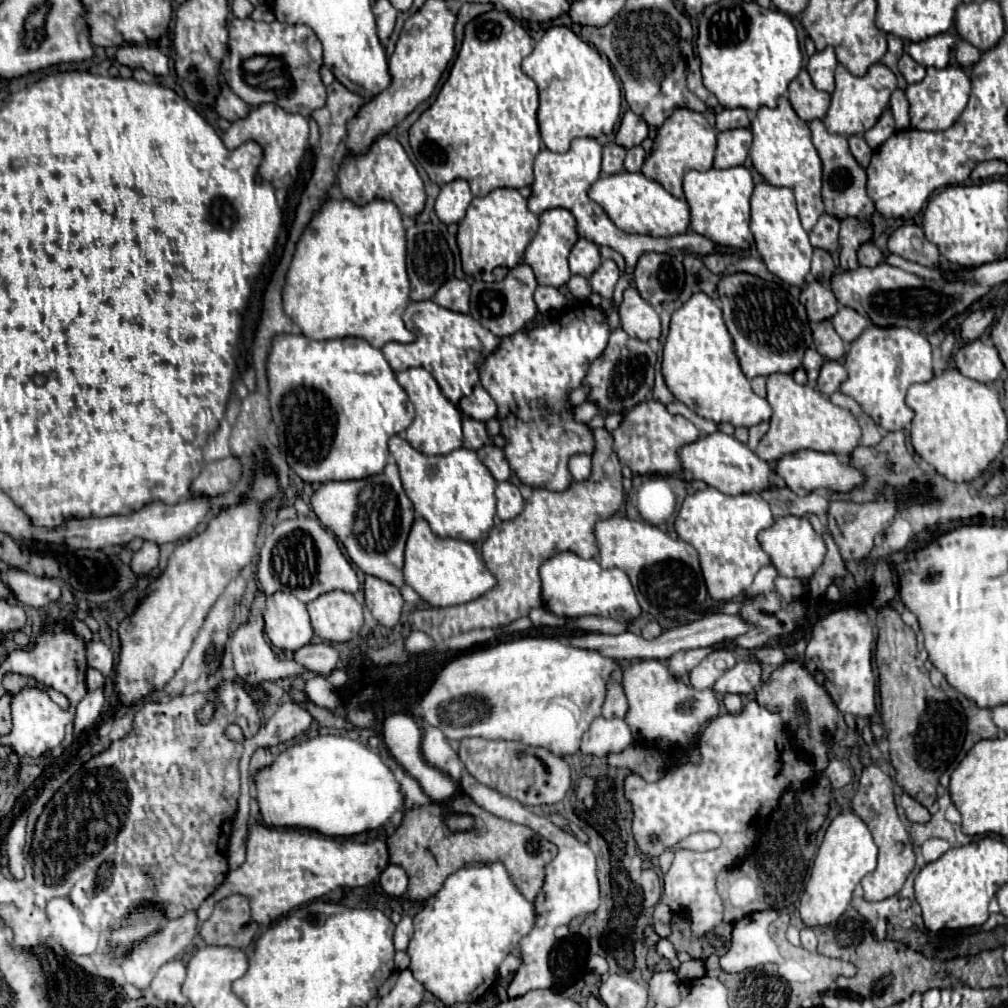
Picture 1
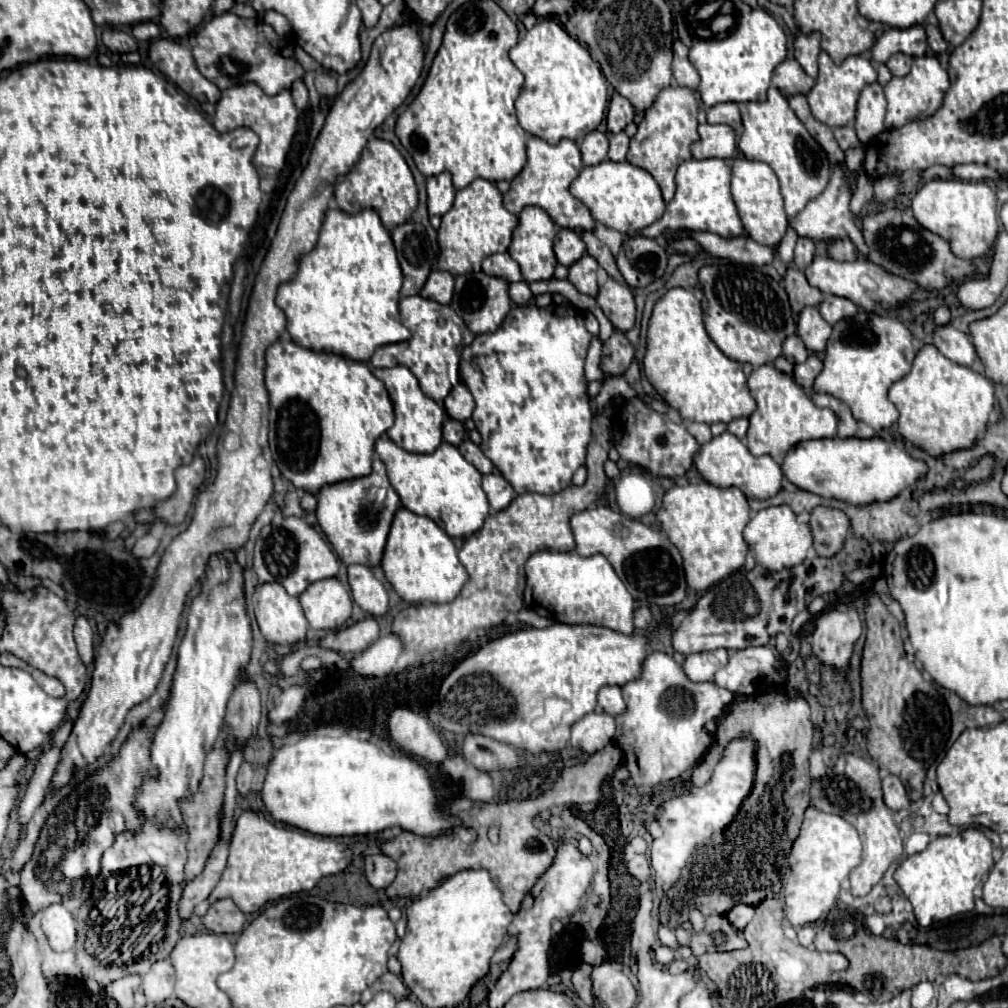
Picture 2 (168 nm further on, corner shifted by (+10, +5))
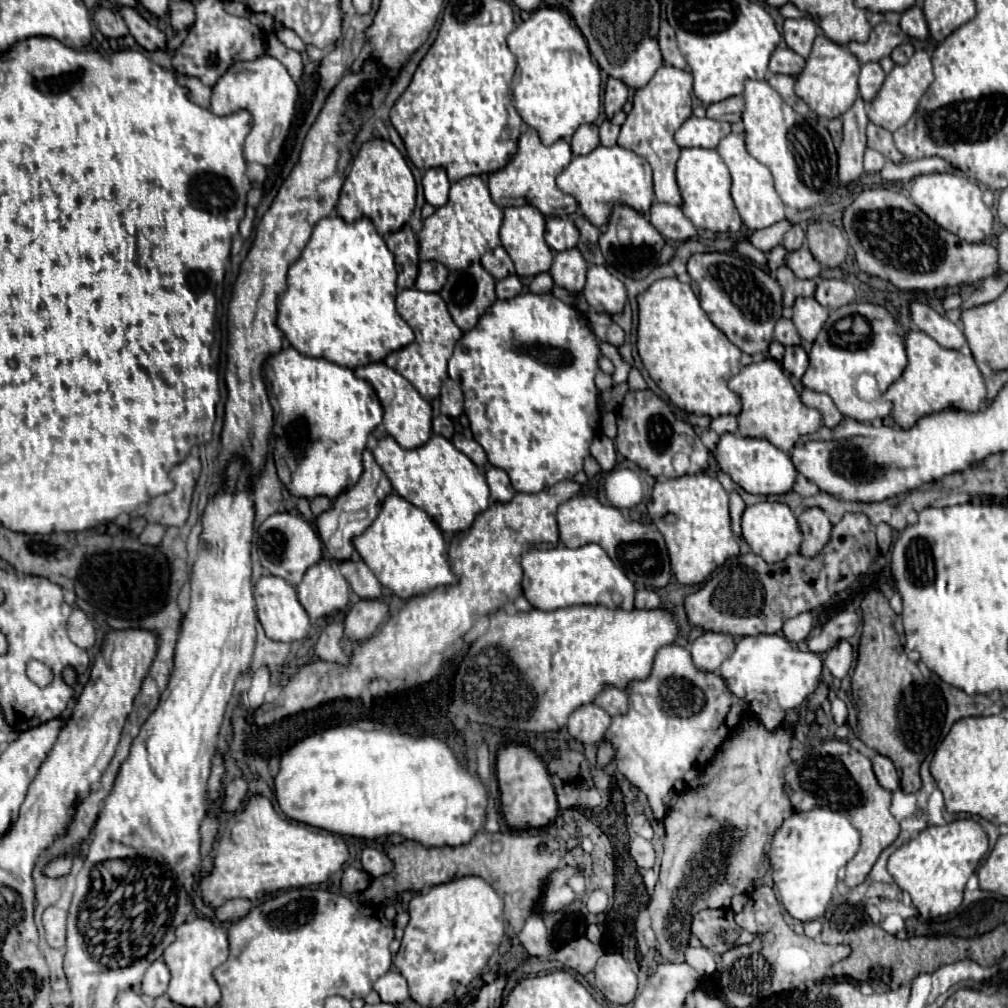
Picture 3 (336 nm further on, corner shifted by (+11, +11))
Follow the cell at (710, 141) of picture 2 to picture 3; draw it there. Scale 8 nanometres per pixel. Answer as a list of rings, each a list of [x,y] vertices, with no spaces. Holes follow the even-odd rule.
[[[687,118],[675,132],[675,142],[681,148],[717,148],[719,140],[731,132],[729,122],[709,120],[709,118]]]

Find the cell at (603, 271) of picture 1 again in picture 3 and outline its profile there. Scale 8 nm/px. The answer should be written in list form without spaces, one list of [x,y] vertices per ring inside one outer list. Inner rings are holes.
[[[577,248],[557,252],[553,258],[553,264],[549,268],[549,274],[551,274],[555,286],[561,286],[561,288],[577,294],[585,286],[587,262],[583,260],[583,256]]]

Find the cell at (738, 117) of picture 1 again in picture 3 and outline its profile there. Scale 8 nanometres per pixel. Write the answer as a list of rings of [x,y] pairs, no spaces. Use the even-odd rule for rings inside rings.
[[[731,96],[727,100],[707,106],[707,118],[725,120],[733,126],[741,122],[741,114],[743,114],[743,96]]]

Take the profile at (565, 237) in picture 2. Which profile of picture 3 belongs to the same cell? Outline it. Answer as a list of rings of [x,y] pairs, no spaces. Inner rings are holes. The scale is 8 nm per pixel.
[[[555,216],[547,218],[545,242],[549,244],[551,250],[555,252],[569,250],[577,244],[577,240],[579,240],[579,230],[569,218],[555,218]]]

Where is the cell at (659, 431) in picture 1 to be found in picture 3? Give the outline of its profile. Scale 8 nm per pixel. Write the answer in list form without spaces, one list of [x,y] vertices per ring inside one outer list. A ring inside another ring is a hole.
[[[651,390],[627,392],[617,418],[615,448],[621,456],[635,462],[639,468],[655,478],[675,478],[673,456],[679,452],[689,458],[687,474],[697,474],[709,468],[709,450],[703,446],[701,438],[697,438],[693,426],[675,418],[669,404]]]

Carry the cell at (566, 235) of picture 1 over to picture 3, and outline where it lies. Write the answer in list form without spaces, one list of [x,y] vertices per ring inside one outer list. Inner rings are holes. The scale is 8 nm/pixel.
[[[529,204],[505,208],[503,214],[505,216],[503,216],[503,224],[501,224],[501,246],[511,256],[517,276],[537,276],[541,272],[547,272],[553,262],[553,252],[543,238],[543,234],[545,234],[543,214]]]

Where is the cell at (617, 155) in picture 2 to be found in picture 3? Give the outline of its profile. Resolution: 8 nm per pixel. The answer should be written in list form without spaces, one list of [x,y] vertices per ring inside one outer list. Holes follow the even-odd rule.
[[[605,120],[599,126],[599,140],[601,140],[603,146],[615,146],[617,136],[619,136],[619,126],[615,126],[611,120]]]

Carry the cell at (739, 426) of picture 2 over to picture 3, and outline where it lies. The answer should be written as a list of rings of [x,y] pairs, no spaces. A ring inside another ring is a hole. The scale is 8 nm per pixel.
[[[719,416],[719,418],[713,418],[711,424],[709,424],[709,428],[713,432],[717,432],[719,436],[721,434],[727,434],[727,432],[735,434],[737,432],[737,418],[735,416]]]

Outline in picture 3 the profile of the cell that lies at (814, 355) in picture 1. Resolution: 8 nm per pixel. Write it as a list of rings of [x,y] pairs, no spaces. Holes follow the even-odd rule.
[[[781,318],[775,324],[775,340],[779,340],[783,346],[797,346],[801,342],[801,338],[797,336],[797,328],[791,320]]]

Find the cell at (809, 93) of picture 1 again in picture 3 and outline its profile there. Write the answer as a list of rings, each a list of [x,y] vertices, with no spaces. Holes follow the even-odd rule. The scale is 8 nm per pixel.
[[[775,48],[769,62],[769,70],[773,74],[789,74],[789,76],[799,74],[803,66],[805,66],[805,58],[795,54],[791,48]]]

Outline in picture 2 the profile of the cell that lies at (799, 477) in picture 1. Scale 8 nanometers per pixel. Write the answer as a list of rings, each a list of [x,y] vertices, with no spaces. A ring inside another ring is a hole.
[[[830,438],[830,440],[806,440],[792,448],[784,462],[784,476],[798,488],[814,492],[824,498],[838,498],[850,504],[884,502],[900,494],[902,488],[914,484],[926,474],[926,464],[908,456],[904,450],[882,438]]]

